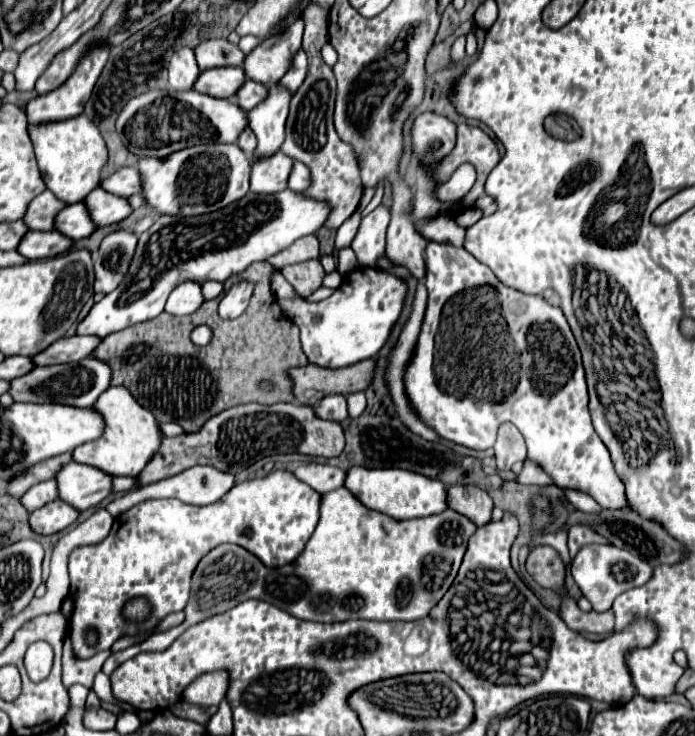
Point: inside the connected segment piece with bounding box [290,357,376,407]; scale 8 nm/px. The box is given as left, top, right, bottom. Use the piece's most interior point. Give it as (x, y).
(311, 384)

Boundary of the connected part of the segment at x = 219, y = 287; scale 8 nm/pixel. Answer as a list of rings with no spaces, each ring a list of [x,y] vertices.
[[[208,281],[208,283],[202,285],[204,299],[214,299],[214,297],[218,297],[222,291],[224,291],[224,285],[218,283],[218,281]]]

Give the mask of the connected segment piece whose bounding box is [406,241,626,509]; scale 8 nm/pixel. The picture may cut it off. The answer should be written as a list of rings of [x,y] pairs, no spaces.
[[[428,243],[426,289],[426,317],[406,371],[406,391],[420,417],[432,425],[440,437],[478,451],[490,449],[498,425],[512,421],[526,439],[528,459],[538,463],[558,487],[584,491],[606,509],[626,507],[624,483],[612,467],[608,449],[592,429],[580,349],[562,309],[550,305],[540,295],[524,295],[506,287],[488,265],[448,243]]]

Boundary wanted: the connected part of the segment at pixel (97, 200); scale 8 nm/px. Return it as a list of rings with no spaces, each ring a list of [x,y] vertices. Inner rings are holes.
[[[96,187],[84,199],[84,205],[88,207],[90,217],[98,227],[108,227],[108,225],[120,223],[132,213],[132,207],[130,207],[128,199],[112,195],[112,193],[104,191],[102,187]]]

